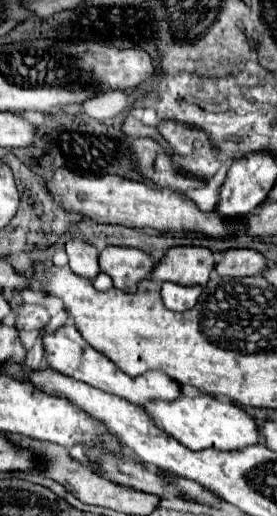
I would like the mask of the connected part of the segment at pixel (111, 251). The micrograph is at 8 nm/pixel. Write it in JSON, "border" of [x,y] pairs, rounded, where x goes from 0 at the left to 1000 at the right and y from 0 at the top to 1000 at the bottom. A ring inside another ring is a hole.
{"border":[[[386,477],[357,492],[357,519],[365,519],[365,527],[379,527],[408,539],[422,558],[487,562],[502,543],[538,535],[552,508],[502,481]]]}

